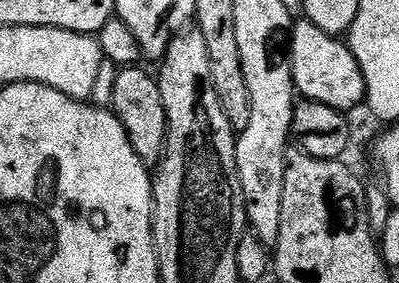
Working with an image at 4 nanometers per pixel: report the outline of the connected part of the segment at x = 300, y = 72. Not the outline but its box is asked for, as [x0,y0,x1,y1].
[289,21,365,113]

